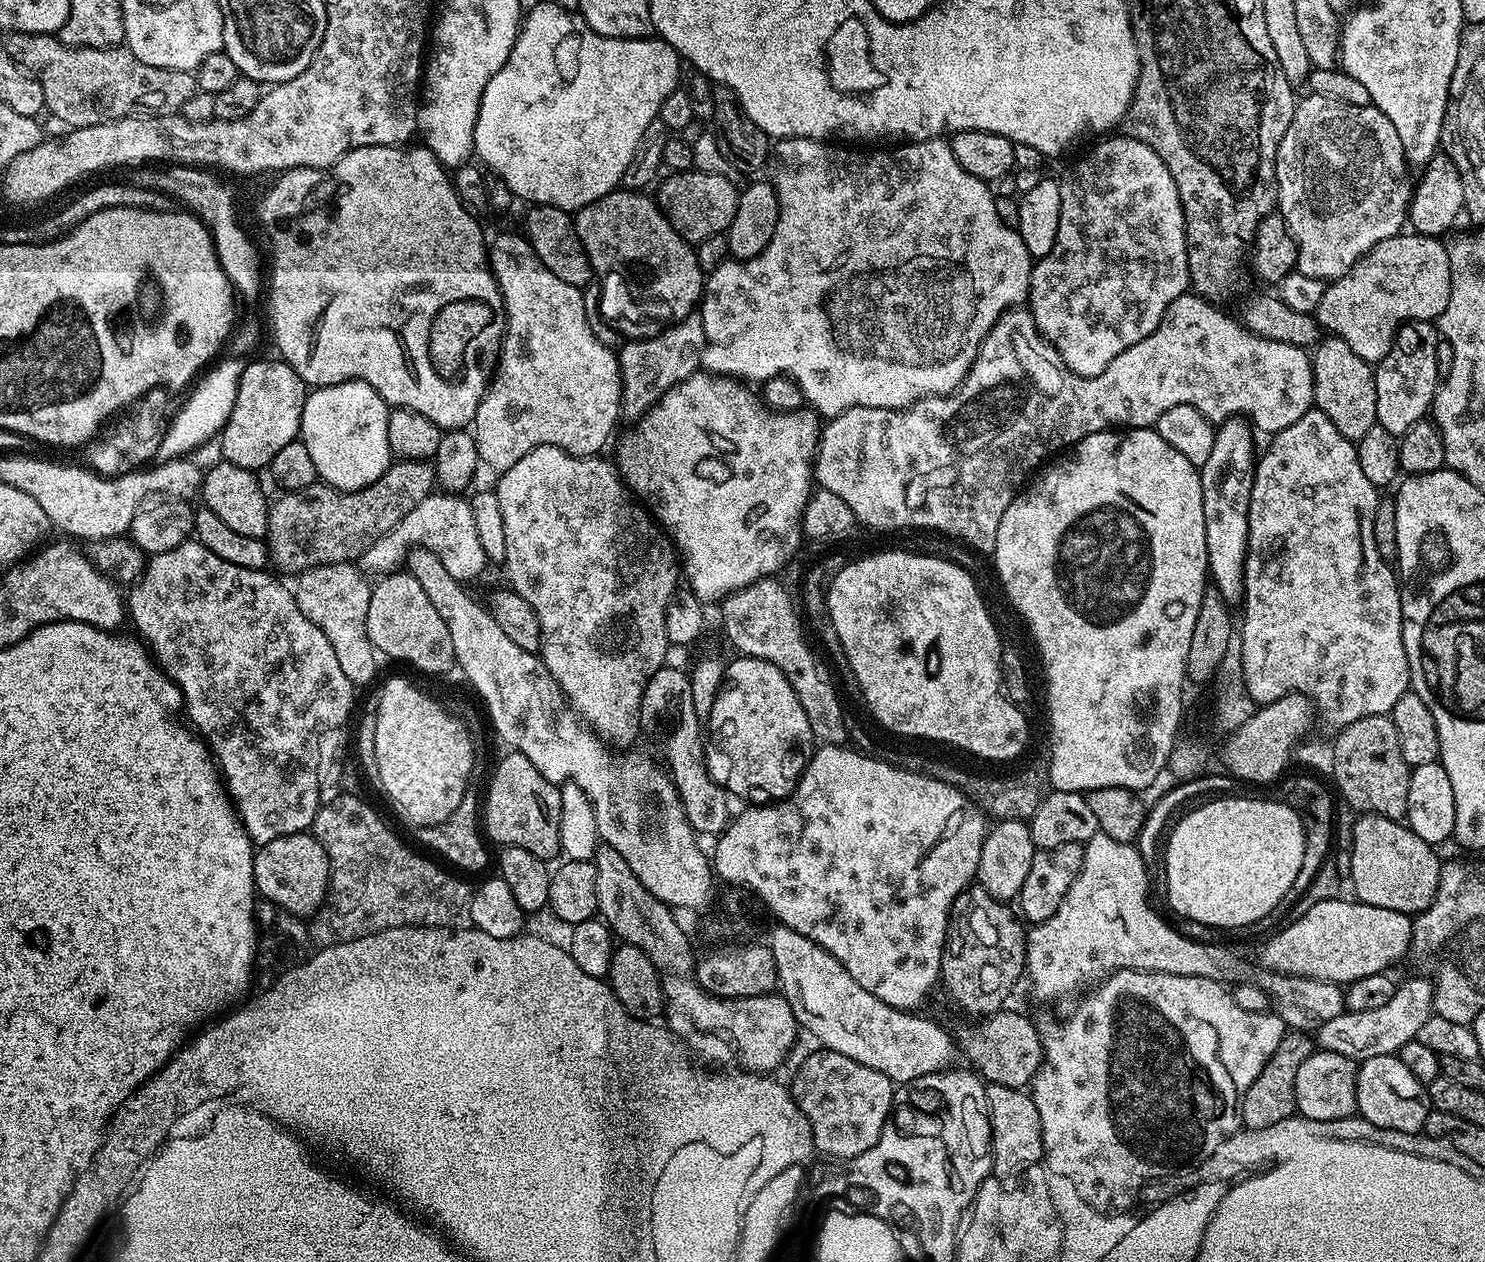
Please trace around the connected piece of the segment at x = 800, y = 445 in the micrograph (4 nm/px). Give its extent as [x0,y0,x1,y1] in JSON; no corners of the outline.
[614,370,822,602]

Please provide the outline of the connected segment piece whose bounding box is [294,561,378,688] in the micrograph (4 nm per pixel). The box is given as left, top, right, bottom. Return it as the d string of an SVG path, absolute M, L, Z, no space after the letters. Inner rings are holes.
M351 561L312 567L299 573L294 595L299 609L330 639L338 657L338 666L355 687L370 683L376 674L378 653L366 634L366 613L369 610L371 581Z

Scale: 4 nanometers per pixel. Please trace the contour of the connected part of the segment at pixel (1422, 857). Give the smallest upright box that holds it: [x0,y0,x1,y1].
[1346,812,1442,914]

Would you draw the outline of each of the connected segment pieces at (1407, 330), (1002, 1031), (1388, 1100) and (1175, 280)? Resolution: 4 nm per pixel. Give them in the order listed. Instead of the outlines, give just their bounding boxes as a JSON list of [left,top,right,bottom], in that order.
[[1375,320,1442,436],[958,1010,1044,1089],[1355,1054,1432,1133],[1026,134,1190,376]]

